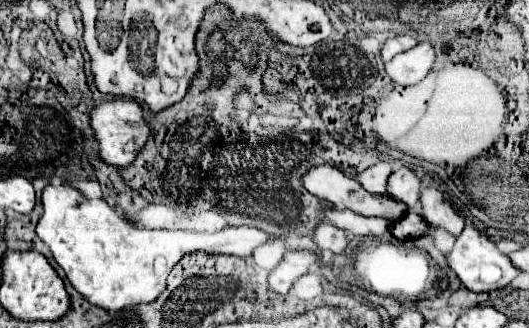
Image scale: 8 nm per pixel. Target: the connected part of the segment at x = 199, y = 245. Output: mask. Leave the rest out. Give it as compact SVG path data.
M74 183L62 185L46 185L42 191L42 217L38 221L36 233L50 247L56 263L66 271L70 283L92 303L104 307L108 311L122 311L134 307L138 303L154 301L166 285L166 277L172 265L186 253L196 249L220 251L210 247L210 243L202 241L200 235L182 233L182 231L158 231L158 229L138 229L132 221L118 213L116 207L108 205L106 199L88 199Z

